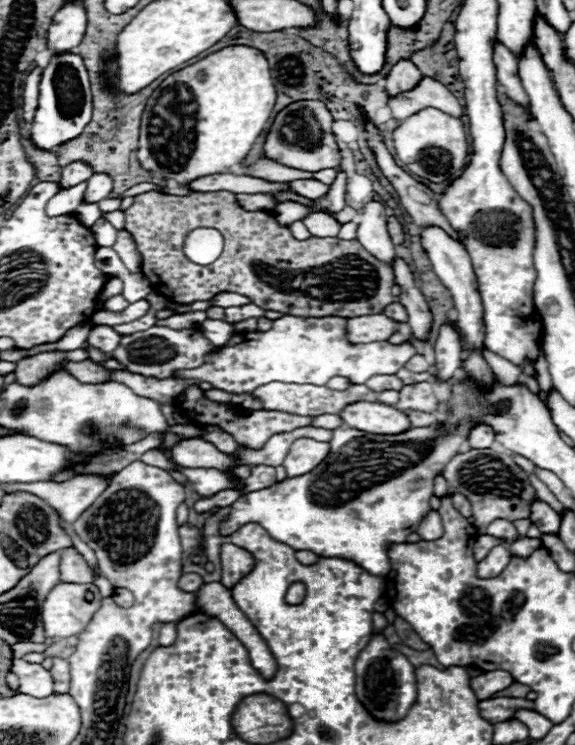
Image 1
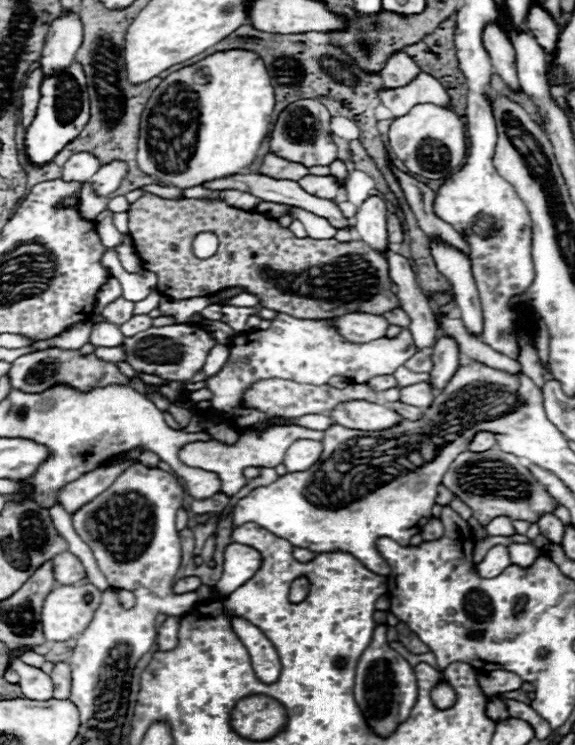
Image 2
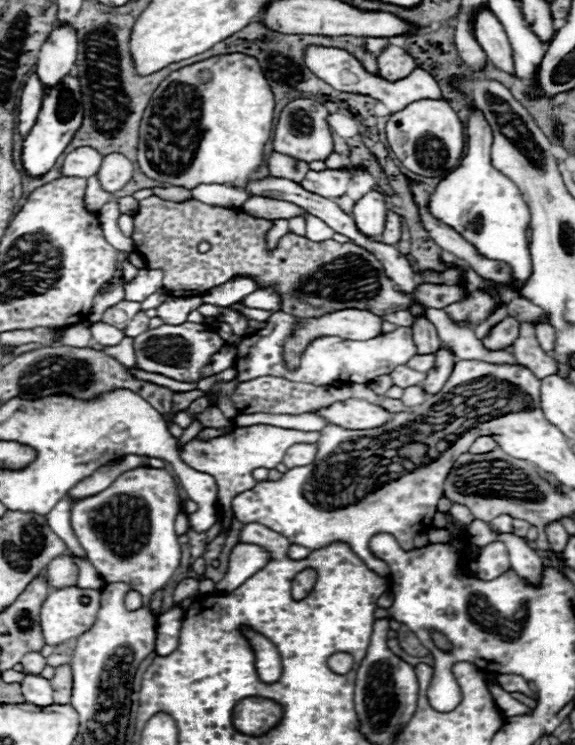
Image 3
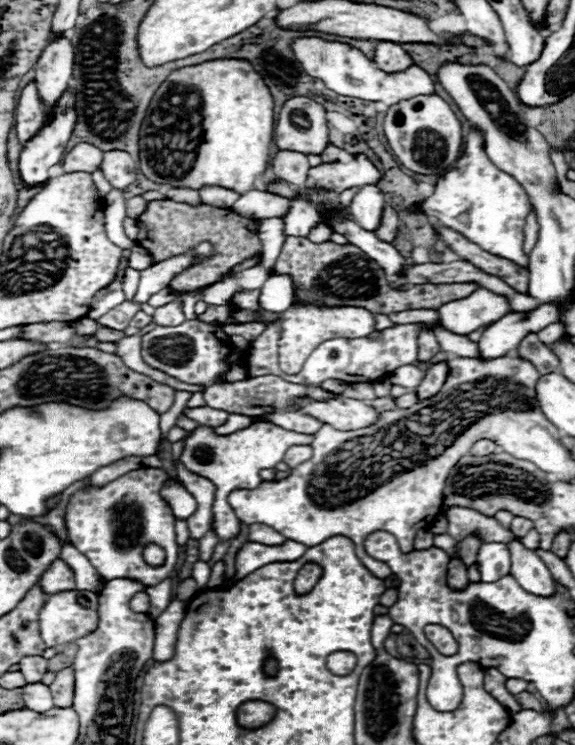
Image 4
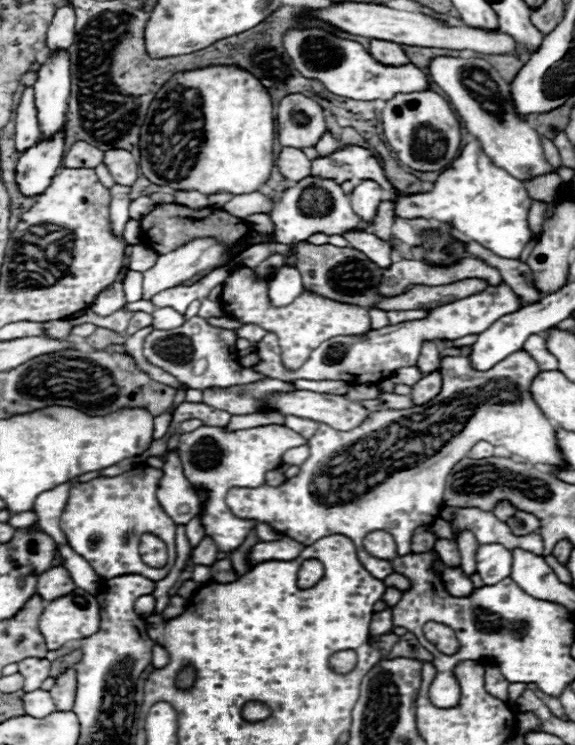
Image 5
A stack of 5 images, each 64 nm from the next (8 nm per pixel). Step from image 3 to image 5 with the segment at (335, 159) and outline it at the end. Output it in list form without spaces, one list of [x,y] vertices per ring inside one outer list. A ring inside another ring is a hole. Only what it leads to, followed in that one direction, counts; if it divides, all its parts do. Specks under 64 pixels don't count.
[[[326,132],[326,134],[320,138],[320,144],[316,146],[316,150],[318,150],[320,156],[328,156],[328,154],[332,154],[334,150],[338,150],[338,146],[340,146],[340,142],[336,142],[336,140],[330,136],[330,132]]]

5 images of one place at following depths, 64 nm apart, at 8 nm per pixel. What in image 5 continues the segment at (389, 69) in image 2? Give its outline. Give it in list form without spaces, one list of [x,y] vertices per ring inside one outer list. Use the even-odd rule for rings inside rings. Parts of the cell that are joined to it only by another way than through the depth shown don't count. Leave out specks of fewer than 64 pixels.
[[[370,40],[370,54],[384,66],[404,66],[410,62],[400,44],[392,44],[386,40]]]

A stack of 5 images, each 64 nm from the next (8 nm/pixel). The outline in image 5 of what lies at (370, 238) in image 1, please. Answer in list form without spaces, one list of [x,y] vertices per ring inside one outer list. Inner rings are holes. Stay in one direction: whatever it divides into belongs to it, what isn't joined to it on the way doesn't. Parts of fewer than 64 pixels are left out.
[[[364,180],[360,182],[354,192],[350,194],[350,204],[352,204],[352,210],[360,216],[360,220],[364,224],[372,224],[374,216],[376,216],[376,210],[378,210],[378,204],[384,200],[384,190],[372,182],[372,180]]]

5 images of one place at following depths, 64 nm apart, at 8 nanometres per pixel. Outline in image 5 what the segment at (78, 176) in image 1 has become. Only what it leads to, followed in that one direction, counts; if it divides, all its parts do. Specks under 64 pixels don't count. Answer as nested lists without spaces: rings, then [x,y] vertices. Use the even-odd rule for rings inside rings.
[[[76,142],[62,160],[64,168],[96,168],[104,158],[104,152],[100,148],[94,148],[86,142]]]

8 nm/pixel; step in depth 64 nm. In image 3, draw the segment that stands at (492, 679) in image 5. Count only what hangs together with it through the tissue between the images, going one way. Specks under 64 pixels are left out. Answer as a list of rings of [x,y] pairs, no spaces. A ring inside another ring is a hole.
[[[492,684],[488,690],[490,690],[492,698],[496,700],[496,704],[500,706],[500,710],[504,712],[504,716],[522,716],[522,714],[532,714],[532,710],[530,710],[526,704],[514,700],[514,698],[512,698],[508,692],[504,692],[500,686]]]

